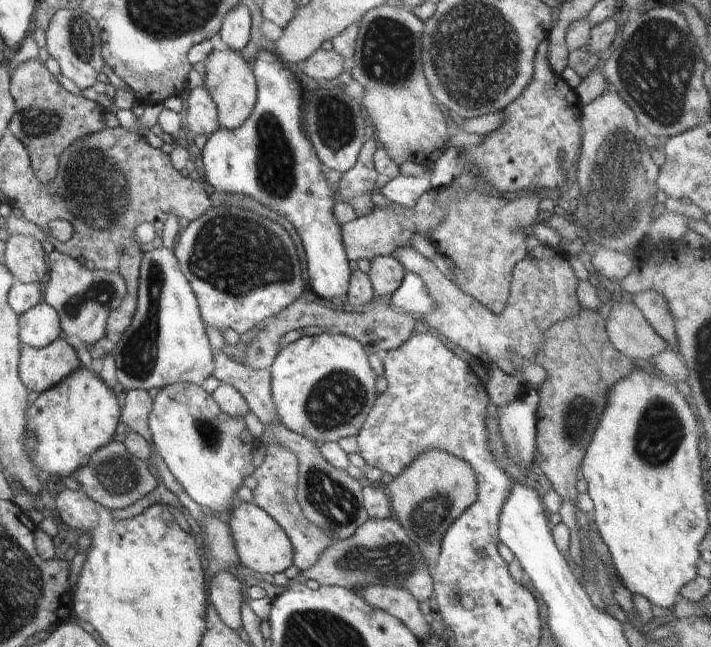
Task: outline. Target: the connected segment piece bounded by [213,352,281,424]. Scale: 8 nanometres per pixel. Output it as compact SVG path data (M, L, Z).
M213 352L215 369L213 376L233 386L247 402L261 423L280 422L271 391L271 372L269 369L251 369L234 361L222 352Z

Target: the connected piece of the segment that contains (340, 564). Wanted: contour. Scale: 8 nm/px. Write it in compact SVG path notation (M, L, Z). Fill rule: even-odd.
M369 517L351 537L328 547L302 574L305 580L316 580L321 586L344 587L354 592L361 592L368 585L393 584L407 588L419 604L432 598L434 585L419 546L406 534L399 521L392 517Z

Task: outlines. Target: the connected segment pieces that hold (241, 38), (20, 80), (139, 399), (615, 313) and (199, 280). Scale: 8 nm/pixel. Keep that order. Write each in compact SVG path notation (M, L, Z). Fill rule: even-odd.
M244 3L233 8L221 22L220 36L229 49L241 51L250 38L253 12Z
M38 57L20 63L15 68L9 89L17 111L13 114L8 130L24 143L31 158L33 173L43 183L52 183L57 175L60 155L66 147L106 127L107 109L97 101L89 101L82 95L66 91Z
M132 389L126 391L124 408L121 410L121 421L124 422L130 430L143 436L150 444L153 442L149 429L148 415L152 405L153 400L148 391Z
M622 300L614 304L608 312L605 328L614 348L632 360L642 358L642 360L652 361L657 354L668 348L667 342L650 326L642 311L633 302Z
M230 206L210 208L180 231L172 249L180 263L180 270L196 295L205 326L217 328L220 332L227 328L239 335L250 332L259 322L277 316L292 304L304 288L300 260L290 234L280 224L262 218L252 210L238 206L234 206L234 212Z

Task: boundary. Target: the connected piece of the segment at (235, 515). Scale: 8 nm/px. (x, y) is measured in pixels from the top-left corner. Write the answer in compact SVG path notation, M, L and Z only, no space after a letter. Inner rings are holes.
M241 501L232 511L228 524L233 538L234 548L239 562L250 572L276 574L284 572L293 564L294 549L284 529L258 505L250 501Z

